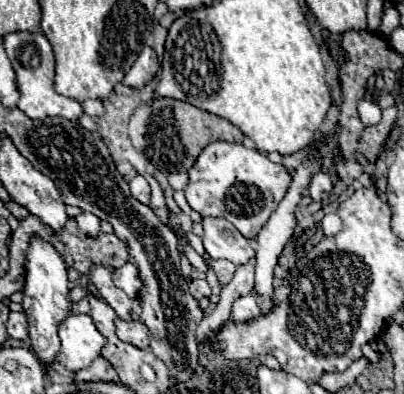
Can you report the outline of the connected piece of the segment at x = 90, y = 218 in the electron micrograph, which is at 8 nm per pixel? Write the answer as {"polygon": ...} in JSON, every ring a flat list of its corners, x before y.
{"polygon":[[82,213,76,217,76,221,78,221,78,227,82,233,86,233,86,235,98,235,100,233,100,219,96,215]]}

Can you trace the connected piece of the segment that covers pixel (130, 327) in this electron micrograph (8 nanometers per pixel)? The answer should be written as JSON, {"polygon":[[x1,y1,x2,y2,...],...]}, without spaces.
{"polygon":[[116,319,116,335,134,347,146,349,148,347,148,327,140,321,122,321]]}

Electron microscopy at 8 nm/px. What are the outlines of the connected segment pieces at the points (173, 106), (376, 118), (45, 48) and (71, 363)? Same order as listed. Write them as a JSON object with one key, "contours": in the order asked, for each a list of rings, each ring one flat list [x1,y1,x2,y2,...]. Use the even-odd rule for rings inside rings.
{"contours":[[[156,99,152,103,152,113,146,127,146,141,148,141,146,155,152,161,152,165,162,173,178,173,178,171,188,171,208,143,214,141,242,143,242,139,244,135,240,135,240,129,218,115,202,111,184,101]],[[364,93,364,97,362,97,362,101,358,103,358,115,360,115,360,121,362,121,364,125,368,125,368,127,380,123,380,119,382,119,382,111,380,111,372,101,366,99,366,93]],[[10,33,4,37,4,49,18,77,18,91,20,91,18,109,22,109,30,119,64,117,70,121,78,121,82,117,84,113,82,103,64,97,54,89,54,53,50,41,42,33]],[[68,315,60,323,58,335,62,339,58,361,70,371,88,367,100,355,100,349,106,343,90,315]]]}

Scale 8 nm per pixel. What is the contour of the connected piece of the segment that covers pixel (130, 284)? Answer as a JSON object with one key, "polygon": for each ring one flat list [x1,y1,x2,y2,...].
{"polygon":[[134,261,118,267,114,273,112,273,112,281,116,287,120,287,122,291,126,291,130,297,136,297,142,289,142,281,140,281,140,275,138,275,138,267]]}

